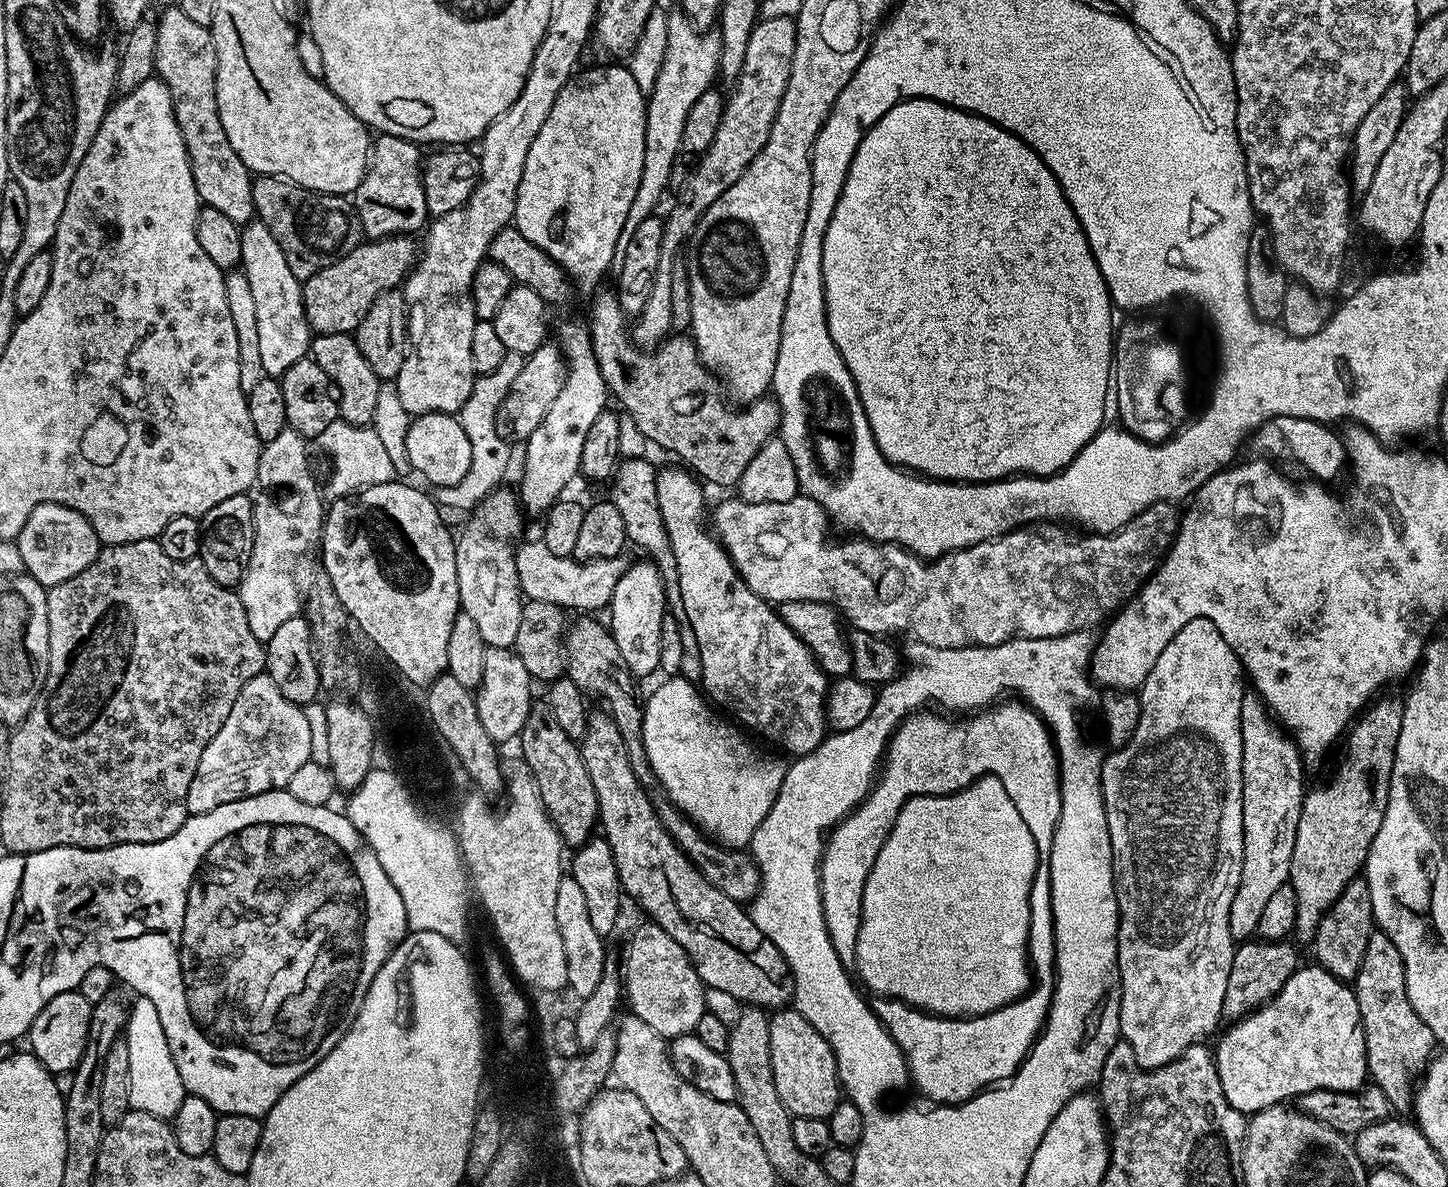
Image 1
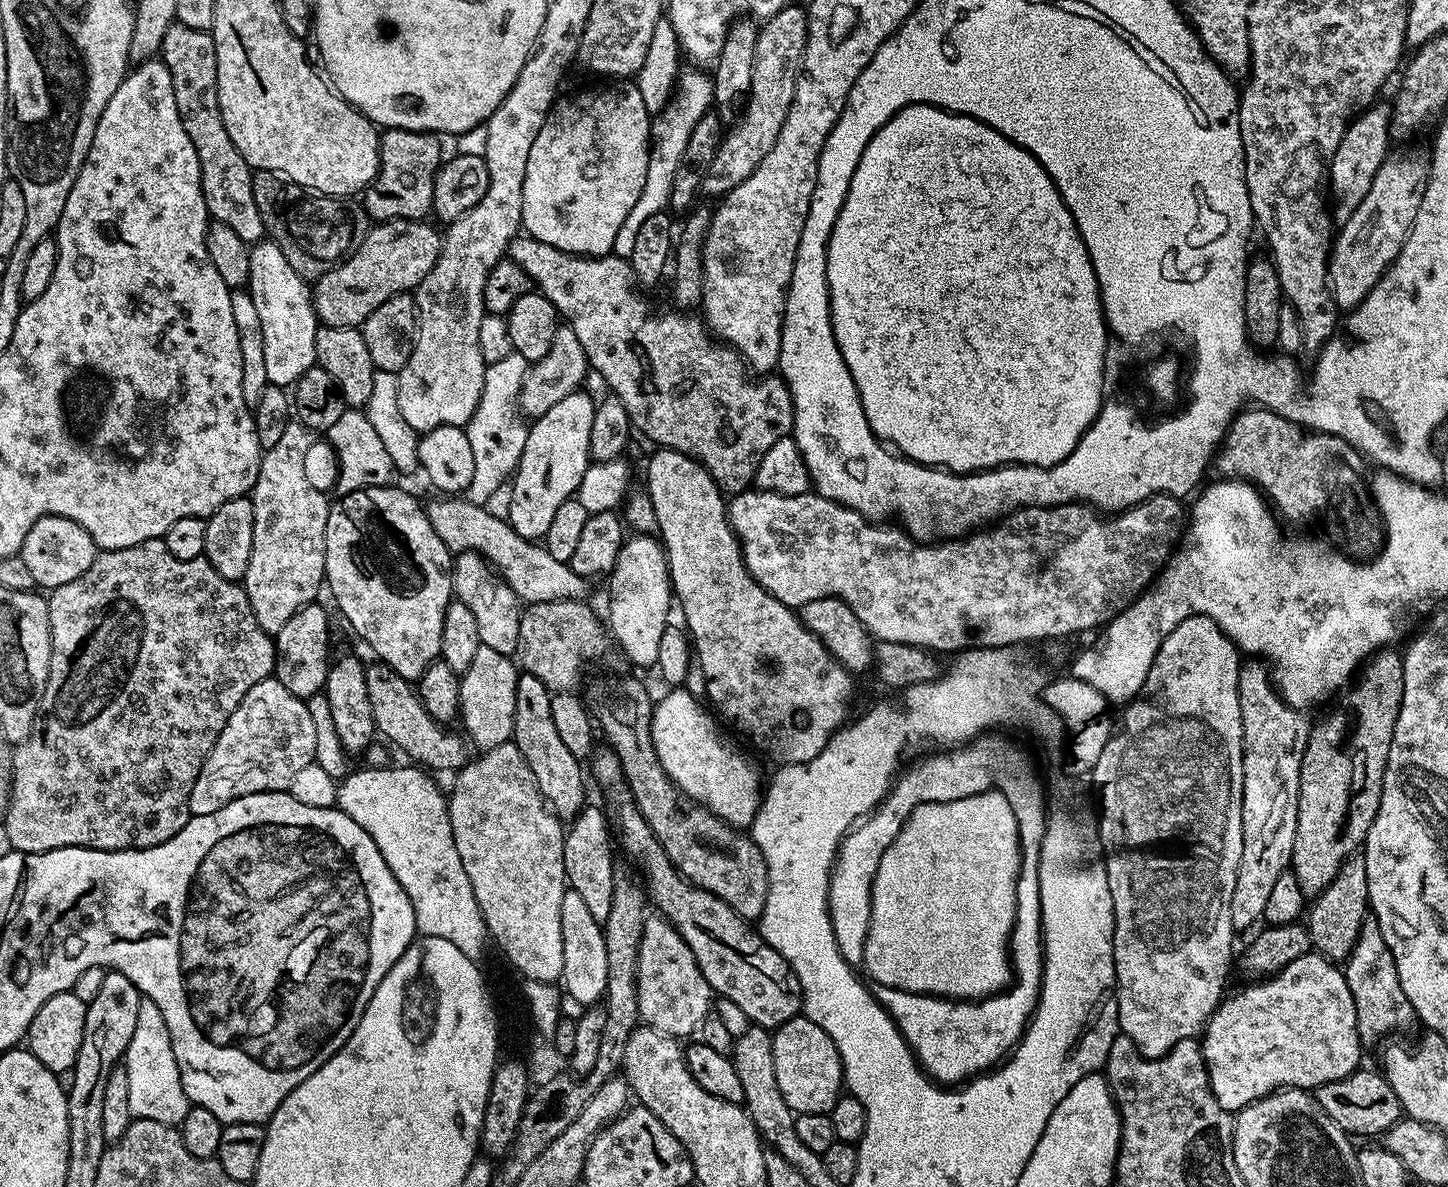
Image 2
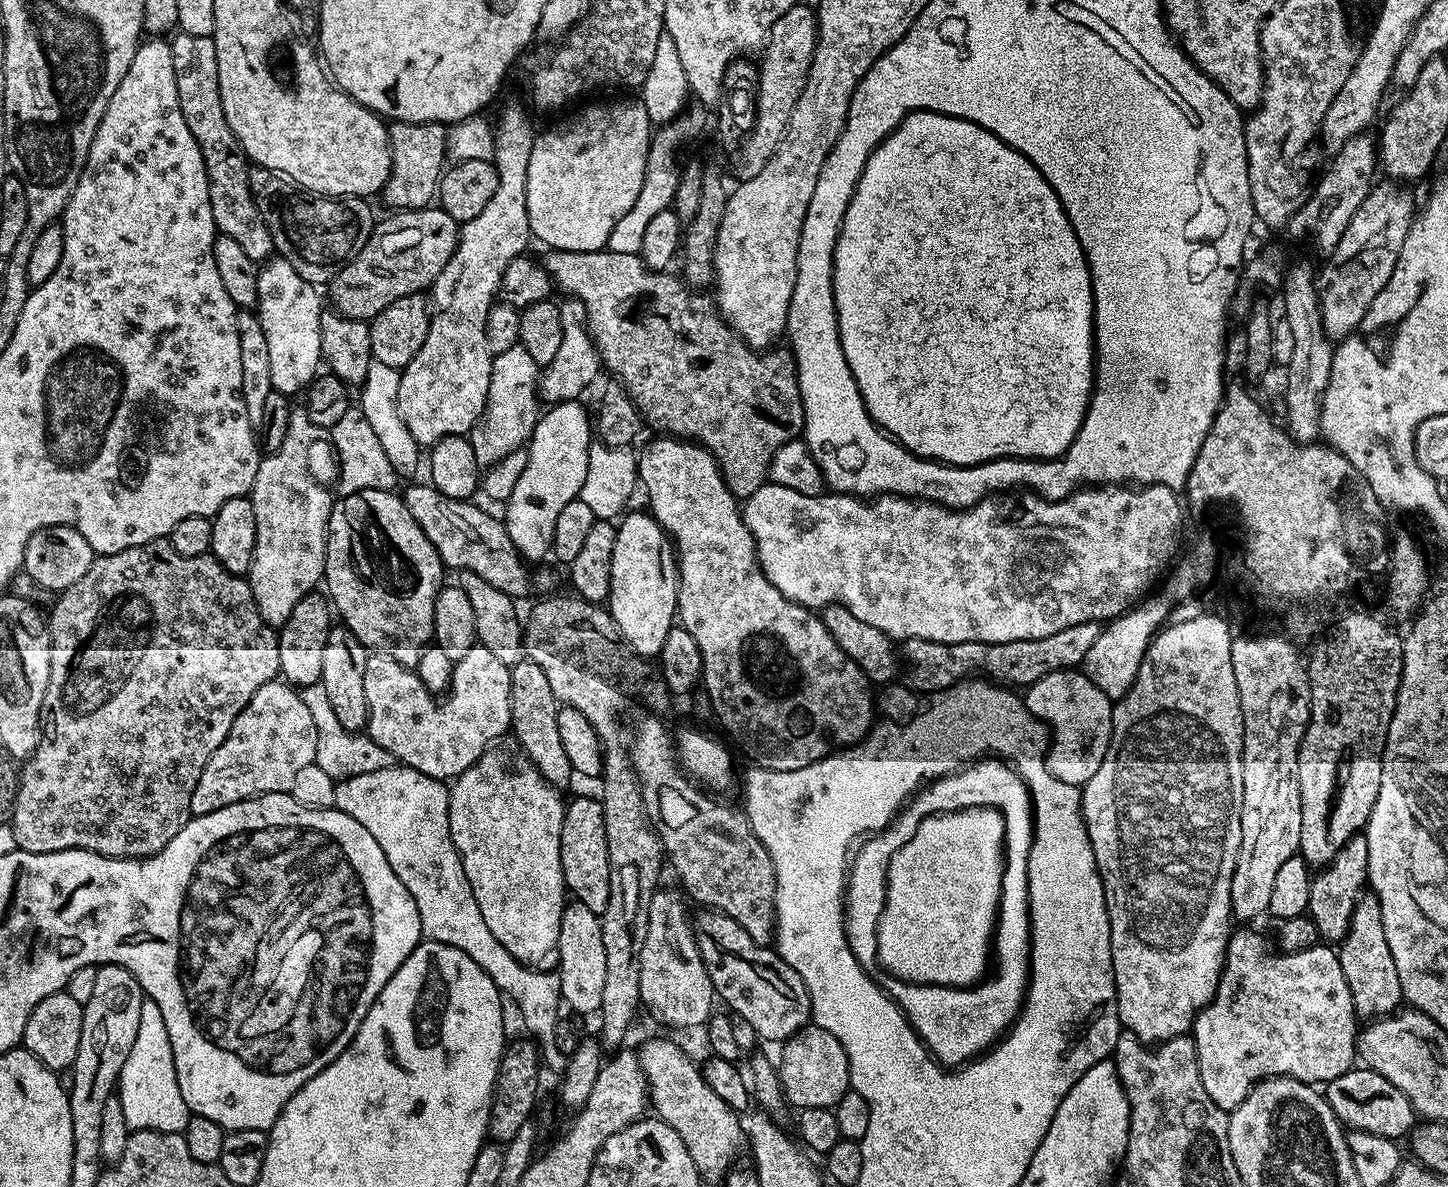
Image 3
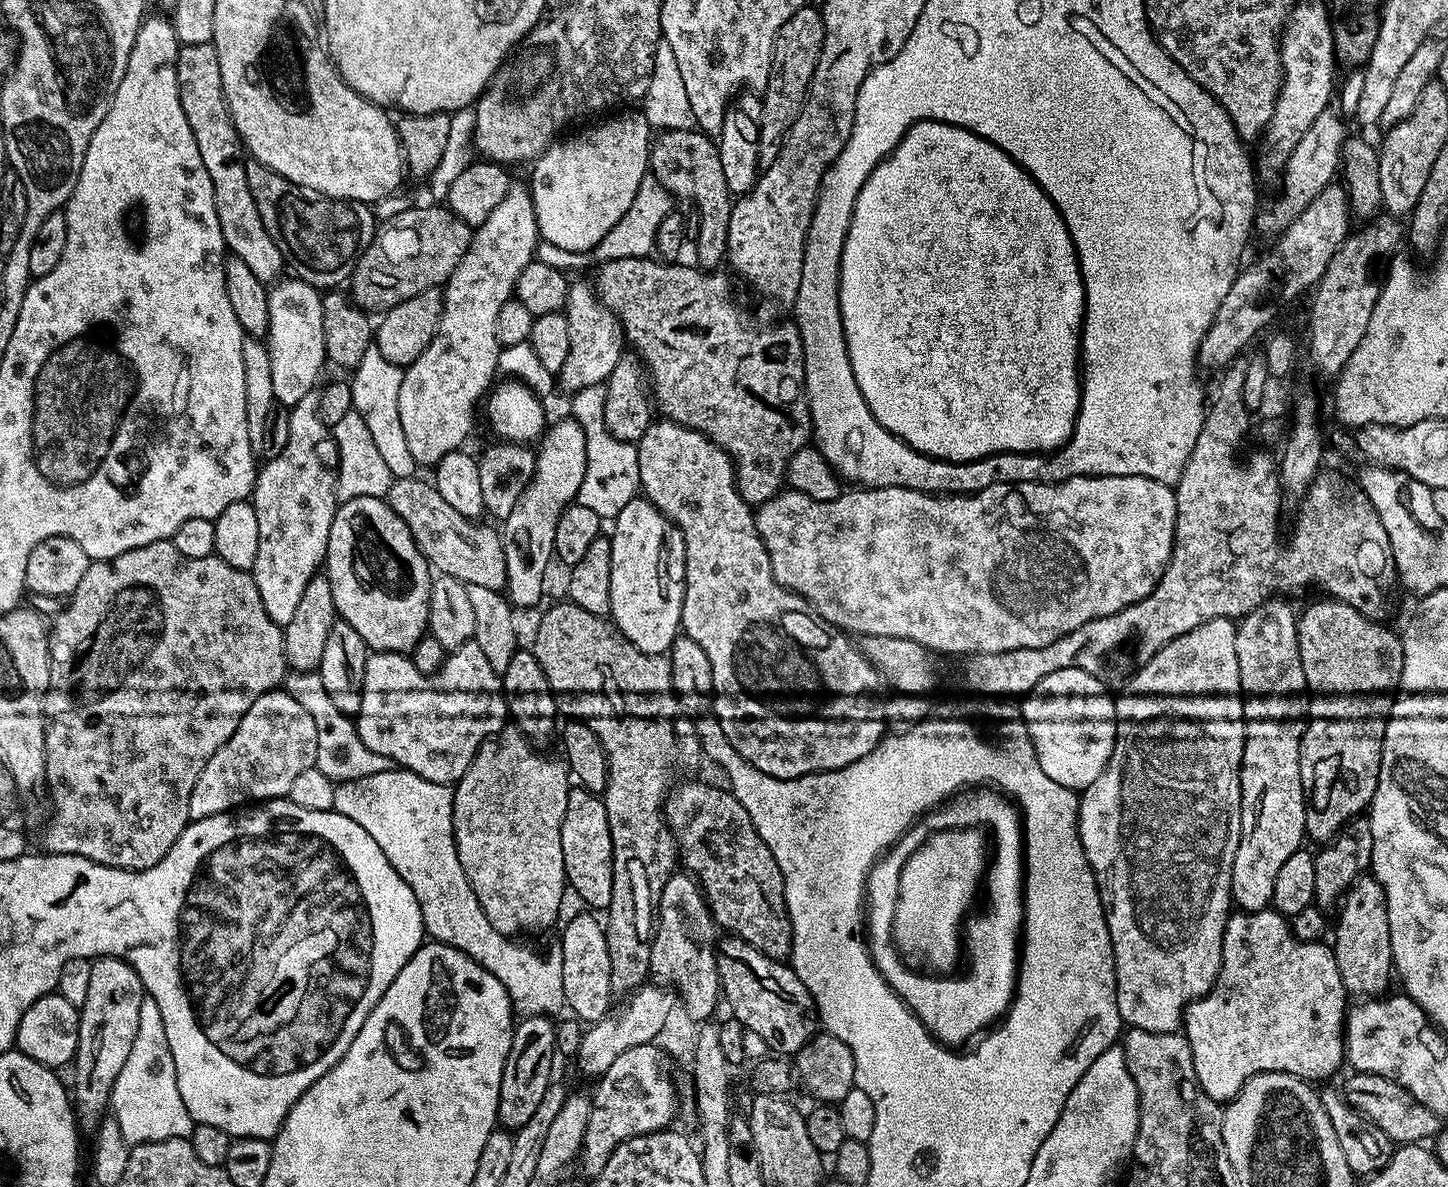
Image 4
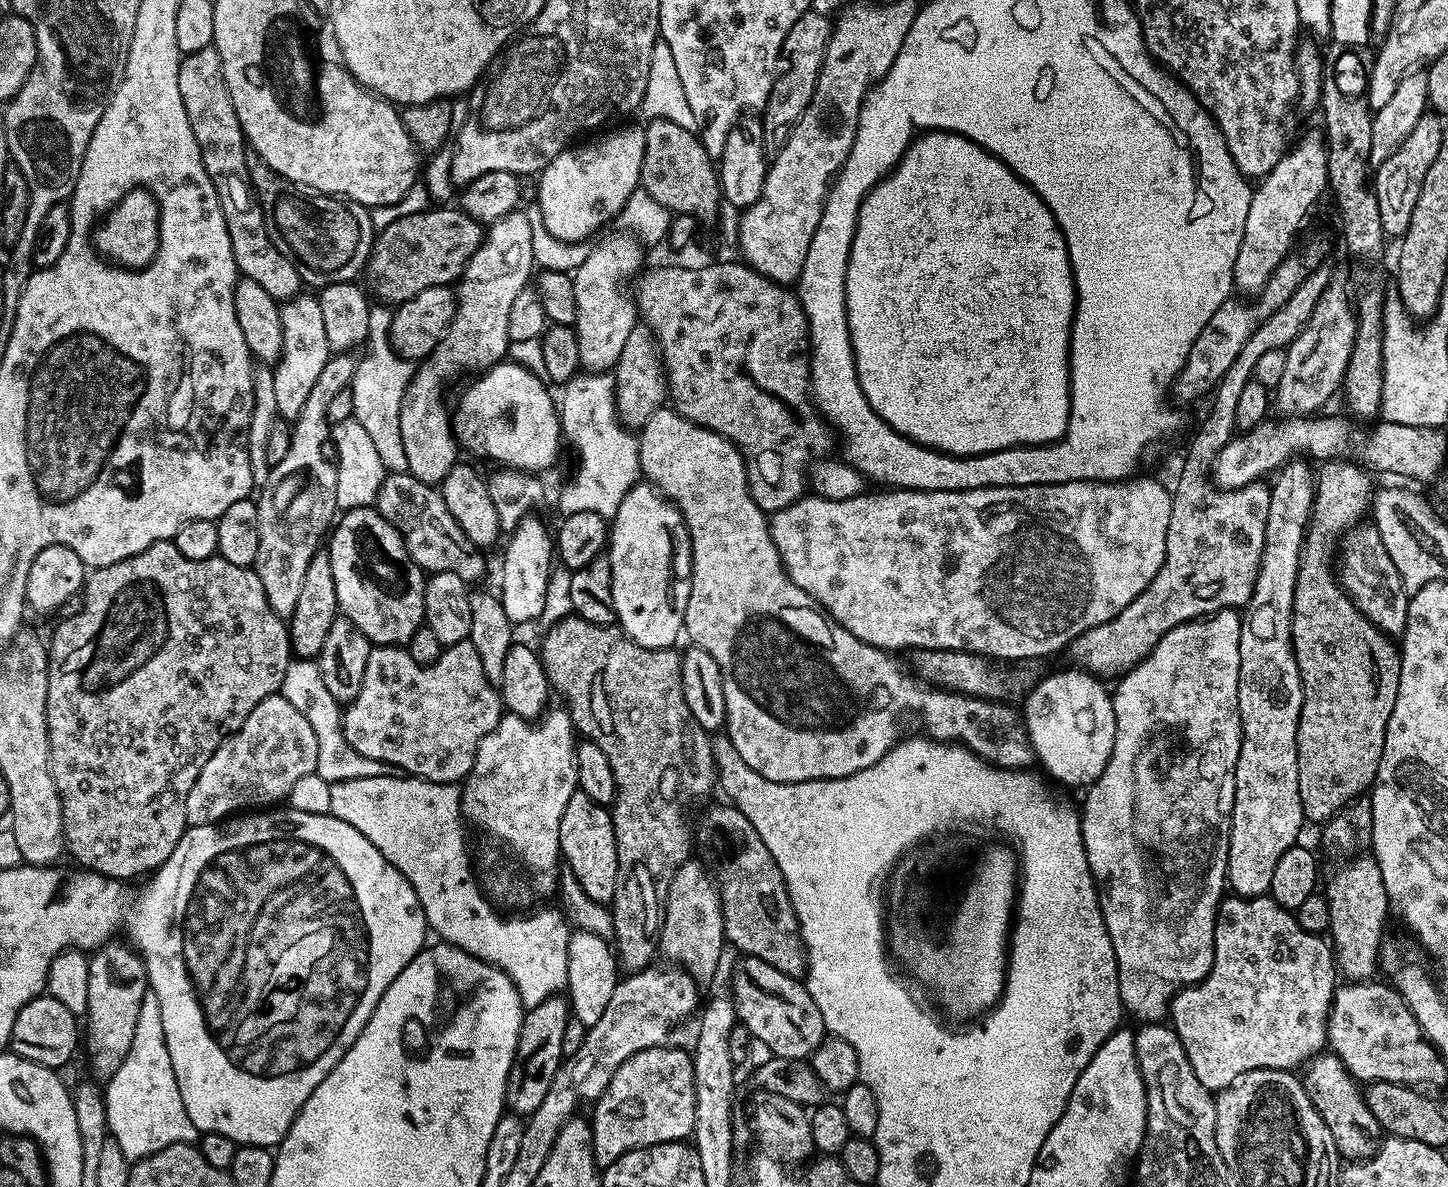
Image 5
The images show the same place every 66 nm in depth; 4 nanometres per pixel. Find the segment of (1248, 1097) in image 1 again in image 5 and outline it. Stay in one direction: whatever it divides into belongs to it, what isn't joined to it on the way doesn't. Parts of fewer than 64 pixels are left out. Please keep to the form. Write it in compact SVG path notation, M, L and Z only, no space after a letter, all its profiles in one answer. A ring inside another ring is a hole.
M1235 894L1225 895L1220 902L1220 909L1216 915L1216 929L1214 930L1214 960L1212 969L1204 980L1197 984L1191 984L1176 993L1170 1005L1170 1026L1178 1034L1182 1046L1186 1050L1186 1058L1190 1058L1190 1066L1194 1066L1194 1074L1198 1074L1198 1082L1206 1086L1208 1091L1215 1094L1222 1091L1234 1078L1242 1078L1250 1070L1259 1068L1283 1068L1296 1070L1308 1063L1314 1056L1321 1055L1328 1044L1328 1015L1332 1009L1332 993L1338 987L1338 969L1334 949L1323 935L1315 936L1298 923L1295 915L1289 909L1283 908L1271 895L1263 896L1238 896Z

